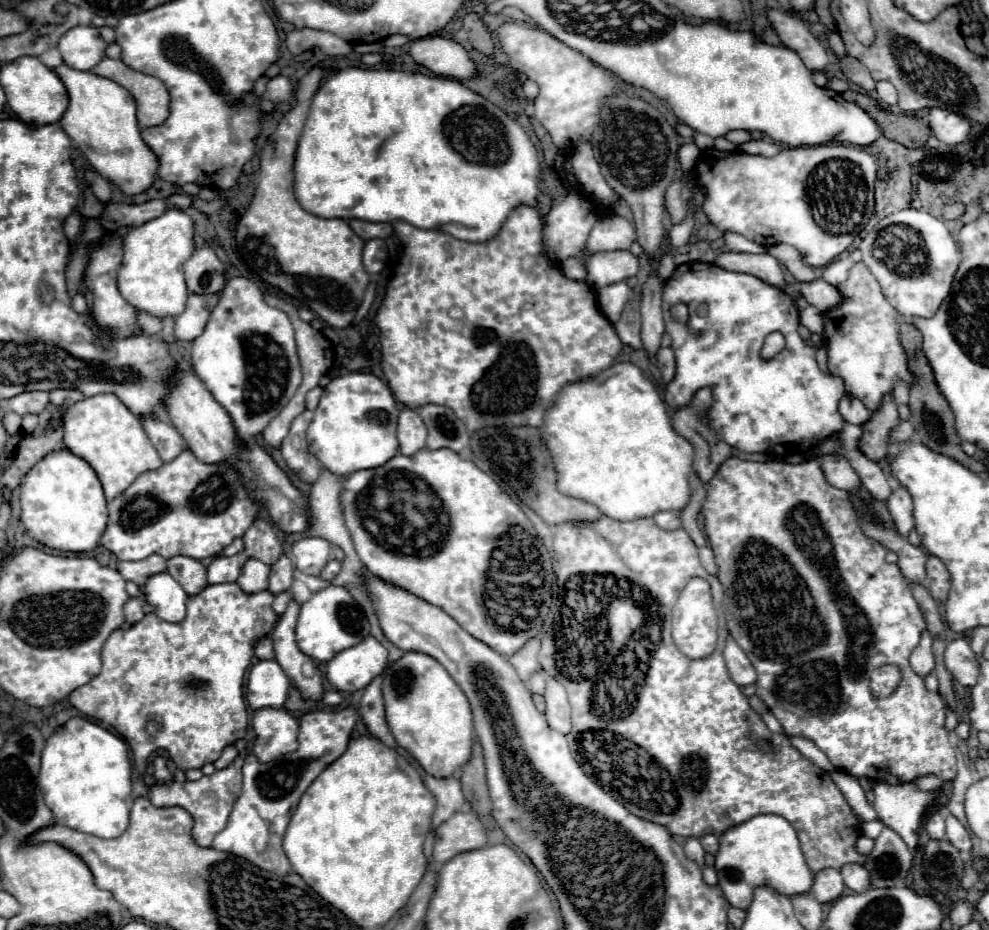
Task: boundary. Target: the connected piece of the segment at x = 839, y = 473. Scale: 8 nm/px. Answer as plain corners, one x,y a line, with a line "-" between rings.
807,454
807,456
821,460
821,468
823,468
829,484
833,484
835,488
841,488
847,492
855,492
861,488
861,480
845,456
841,456
841,454
837,454
837,456
835,454
831,454
831,456

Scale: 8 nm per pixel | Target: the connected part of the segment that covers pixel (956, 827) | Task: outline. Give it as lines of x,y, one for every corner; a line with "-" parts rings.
947,816
947,840
957,848
957,850
971,850
971,836
967,832
967,828
955,818
955,816

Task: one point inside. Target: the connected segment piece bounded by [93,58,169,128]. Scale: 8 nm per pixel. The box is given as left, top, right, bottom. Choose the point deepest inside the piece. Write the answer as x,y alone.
152,99

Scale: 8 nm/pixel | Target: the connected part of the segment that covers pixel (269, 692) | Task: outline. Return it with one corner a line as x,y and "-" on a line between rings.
259,660
247,680
247,700
253,710
257,708
281,708
287,700
287,690
291,682
283,668
275,660

